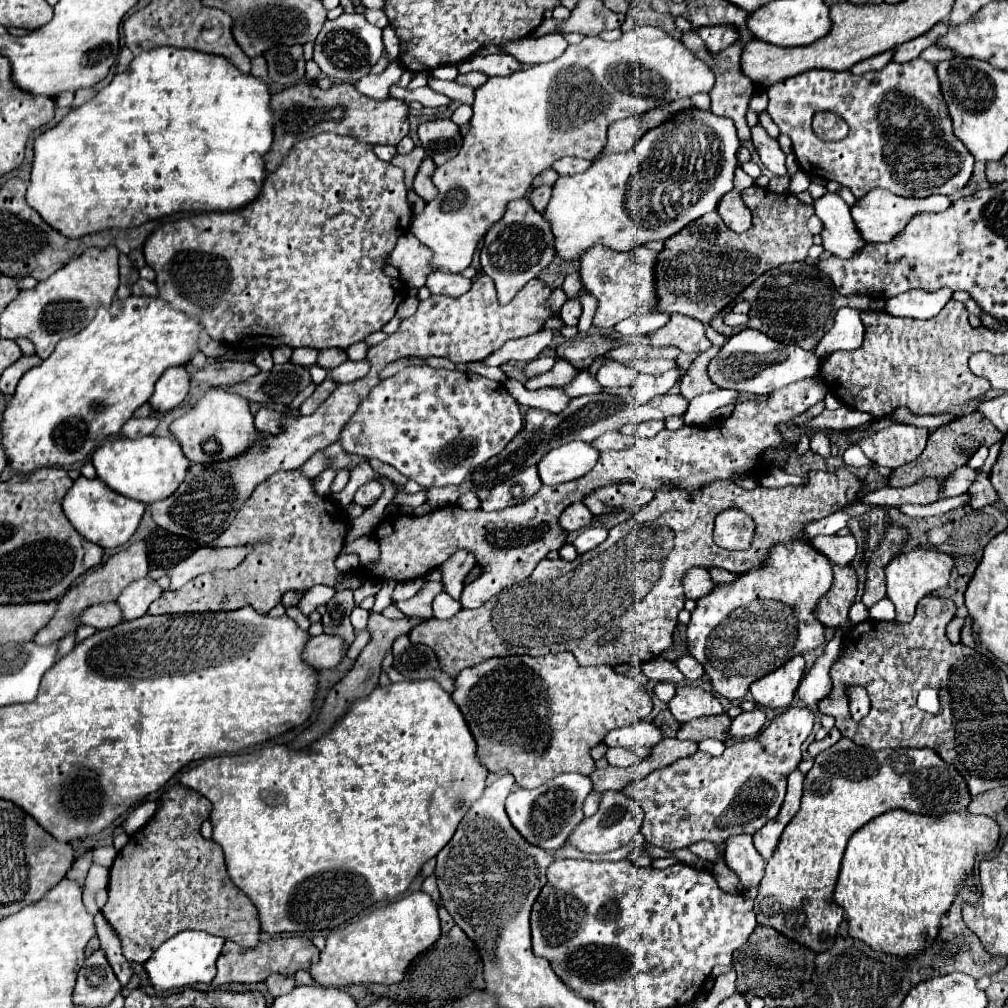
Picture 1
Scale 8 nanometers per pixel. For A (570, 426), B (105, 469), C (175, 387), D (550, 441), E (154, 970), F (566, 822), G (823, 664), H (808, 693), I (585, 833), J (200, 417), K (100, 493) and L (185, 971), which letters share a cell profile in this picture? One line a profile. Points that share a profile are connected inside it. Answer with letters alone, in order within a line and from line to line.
A D
B
C
E L
F
G H
I
J
K

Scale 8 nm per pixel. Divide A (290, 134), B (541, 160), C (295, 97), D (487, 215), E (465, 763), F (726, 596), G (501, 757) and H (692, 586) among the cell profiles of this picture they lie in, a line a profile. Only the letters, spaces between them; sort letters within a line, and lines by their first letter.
A C
B D
E
F
G
H

